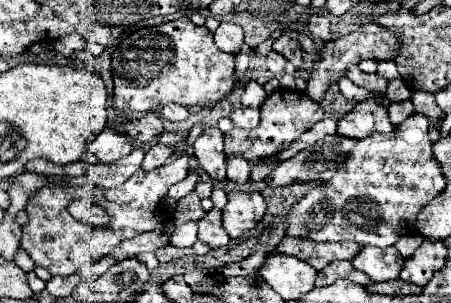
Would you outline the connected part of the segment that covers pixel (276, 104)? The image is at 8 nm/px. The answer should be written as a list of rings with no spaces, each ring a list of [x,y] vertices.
[[[277,90],[271,96],[267,96],[265,104],[261,106],[261,124],[253,130],[243,130],[243,128],[233,128],[225,134],[225,154],[239,154],[247,160],[259,160],[273,156],[281,152],[285,146],[289,146],[293,140],[297,140],[305,130],[309,130],[313,124],[323,120],[323,108],[313,102],[309,96],[303,92],[293,92],[293,90]]]

